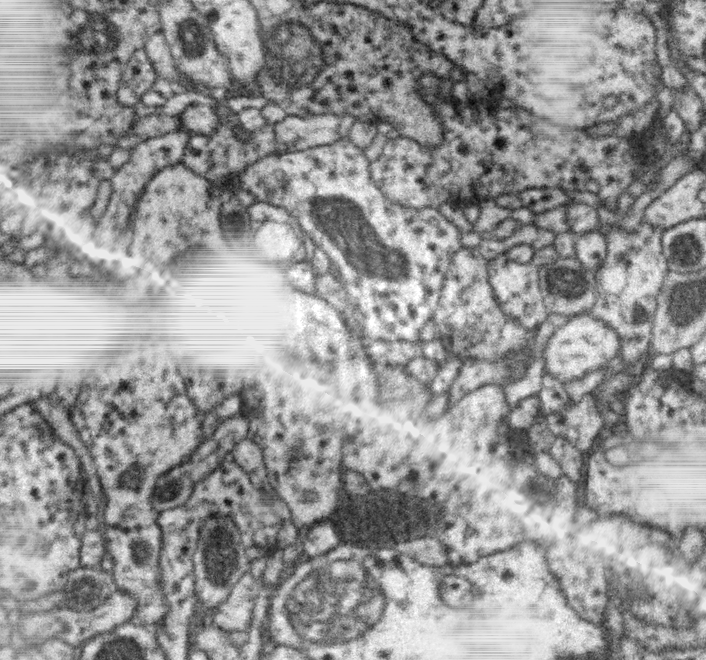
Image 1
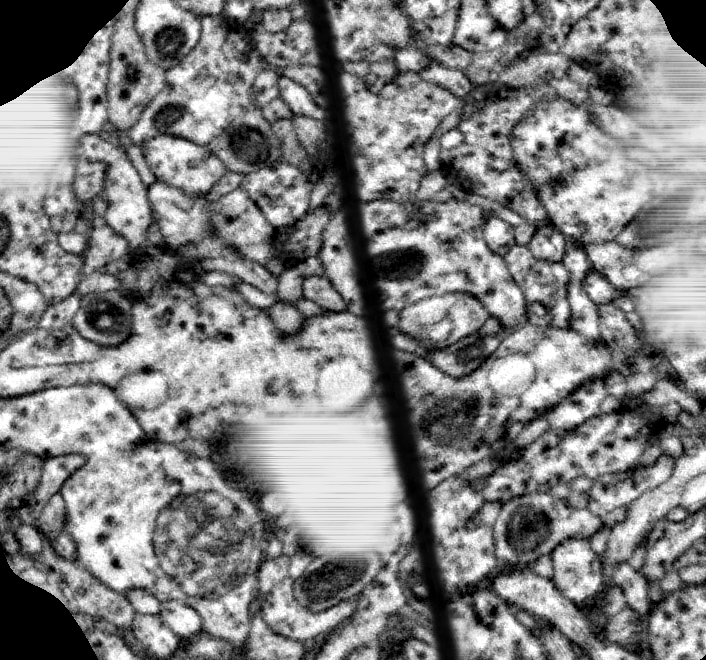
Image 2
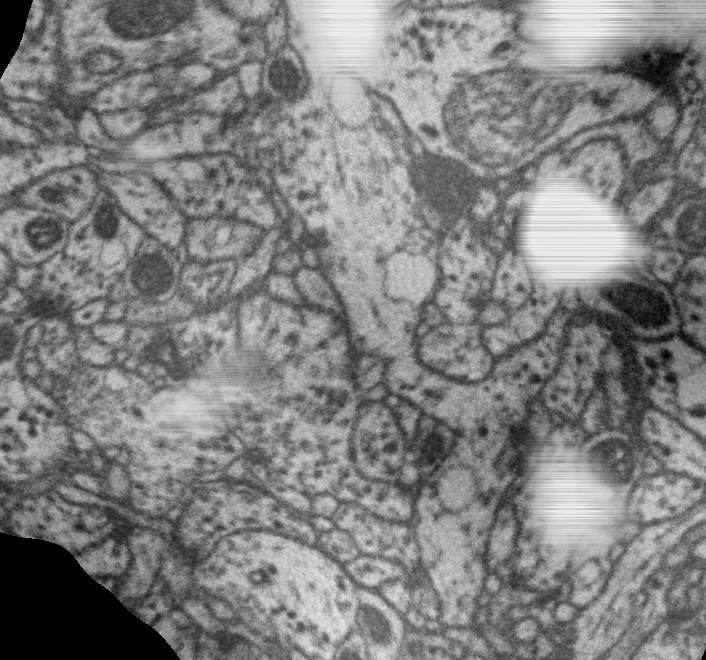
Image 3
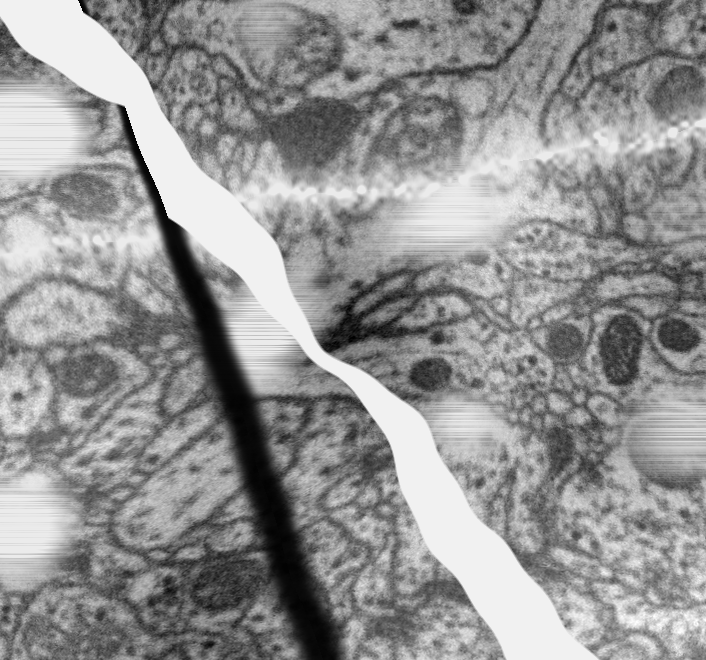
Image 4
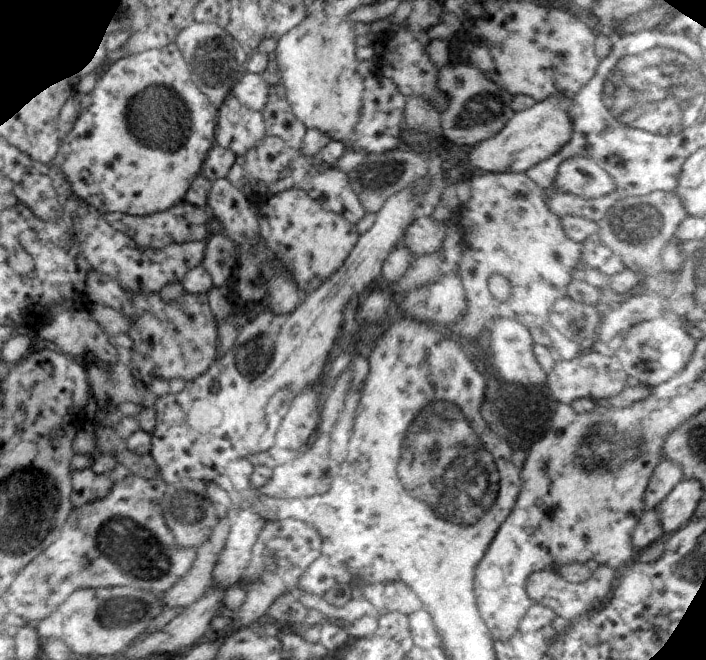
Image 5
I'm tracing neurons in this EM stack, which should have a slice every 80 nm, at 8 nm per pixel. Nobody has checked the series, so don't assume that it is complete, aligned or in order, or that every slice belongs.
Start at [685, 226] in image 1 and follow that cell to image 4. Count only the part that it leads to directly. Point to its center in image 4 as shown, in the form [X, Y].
[694, 345]

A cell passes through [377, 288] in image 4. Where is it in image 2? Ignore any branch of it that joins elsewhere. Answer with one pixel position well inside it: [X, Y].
[318, 288]

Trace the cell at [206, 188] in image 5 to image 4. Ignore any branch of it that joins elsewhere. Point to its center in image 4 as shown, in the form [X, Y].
[317, 547]

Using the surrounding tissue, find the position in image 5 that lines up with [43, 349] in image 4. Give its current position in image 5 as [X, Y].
[536, 96]

